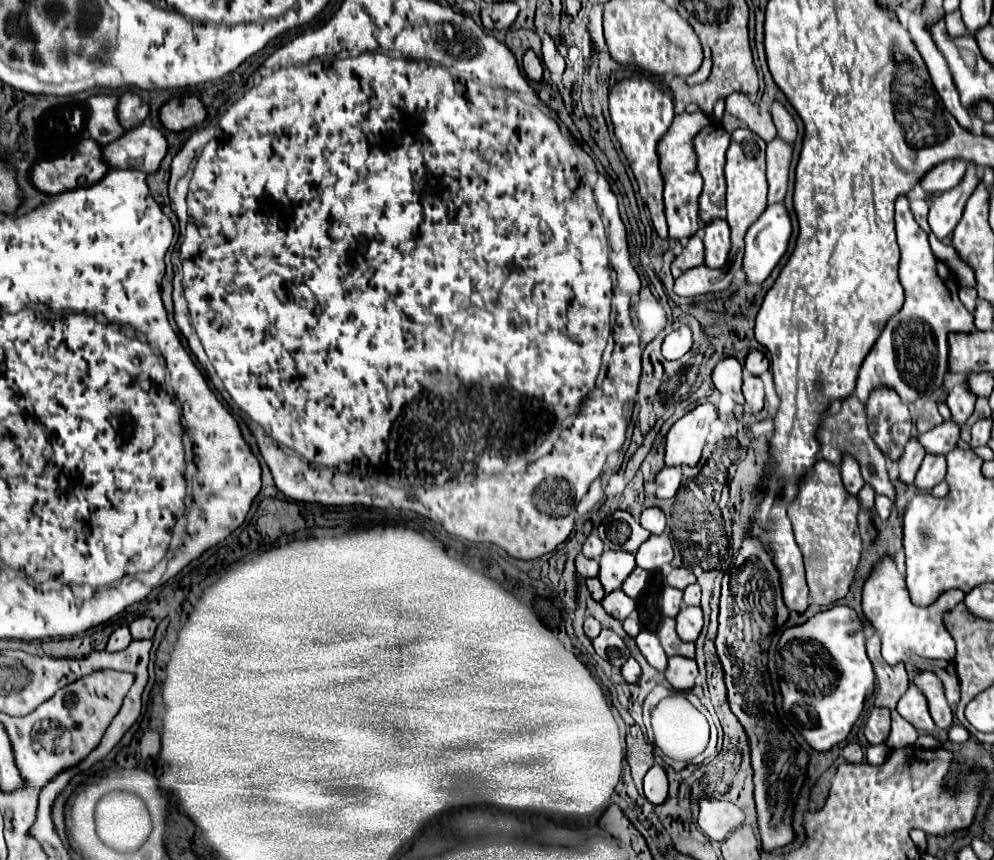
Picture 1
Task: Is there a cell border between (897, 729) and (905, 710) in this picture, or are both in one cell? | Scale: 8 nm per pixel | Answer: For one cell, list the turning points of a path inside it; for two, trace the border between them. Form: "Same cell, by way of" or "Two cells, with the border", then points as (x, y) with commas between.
Two cells, with the border (895, 710), (896, 713), (899, 713), (905, 720), (908, 720), (909, 724), (912, 724), (916, 729), (918, 729), (918, 733), (921, 734)

